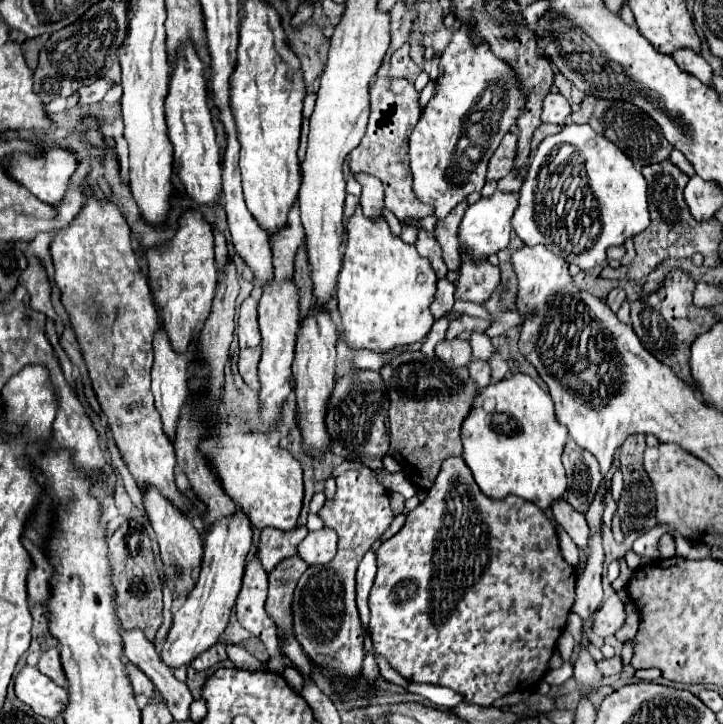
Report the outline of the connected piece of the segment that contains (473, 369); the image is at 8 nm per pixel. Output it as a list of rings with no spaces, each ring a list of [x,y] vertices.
[[[472,361],[470,365],[470,375],[472,375],[472,379],[474,379],[474,383],[480,387],[480,389],[484,389],[484,387],[488,387],[490,385],[490,365],[486,363],[486,361]]]

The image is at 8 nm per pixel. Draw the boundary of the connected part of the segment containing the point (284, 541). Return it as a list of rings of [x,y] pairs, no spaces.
[[[306,525],[294,527],[294,531],[278,531],[278,529],[264,529],[258,543],[258,561],[262,563],[264,571],[272,571],[282,559],[288,559],[298,553],[300,541],[308,535]]]

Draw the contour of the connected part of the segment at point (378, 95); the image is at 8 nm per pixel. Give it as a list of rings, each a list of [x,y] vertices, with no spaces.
[[[376,77],[370,87],[370,121],[366,135],[362,137],[360,145],[350,151],[348,167],[352,173],[366,173],[374,175],[384,183],[386,191],[386,207],[398,219],[424,219],[426,215],[434,215],[434,207],[422,203],[412,189],[410,167],[408,167],[408,137],[414,129],[416,121],[420,119],[418,109],[418,91],[406,79],[394,77]]]

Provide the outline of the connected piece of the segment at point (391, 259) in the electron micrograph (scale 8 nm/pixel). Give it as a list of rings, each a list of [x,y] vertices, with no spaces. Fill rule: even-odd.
[[[360,207],[350,217],[346,229],[348,229],[348,245],[344,253],[344,265],[338,275],[338,293],[336,293],[340,321],[342,321],[340,341],[344,341],[350,349],[370,349],[376,353],[390,353],[396,347],[406,347],[416,341],[422,341],[434,325],[430,303],[434,301],[438,277],[430,267],[430,263],[418,255],[414,245],[406,245],[402,239],[394,237],[384,219],[376,221],[366,219]]]

